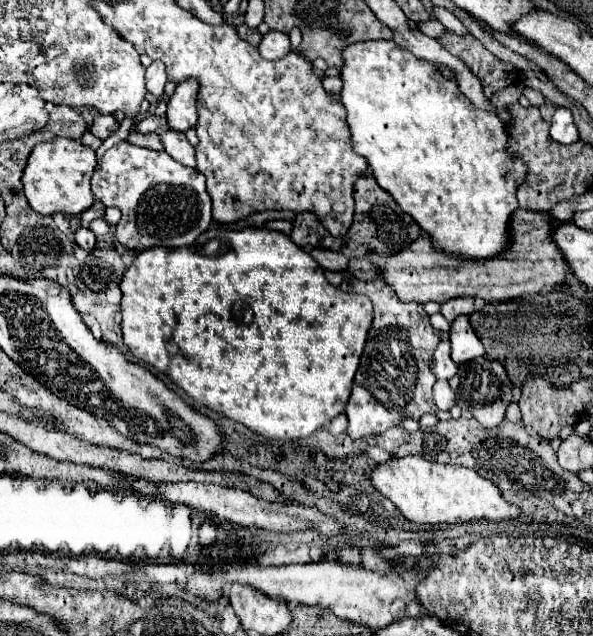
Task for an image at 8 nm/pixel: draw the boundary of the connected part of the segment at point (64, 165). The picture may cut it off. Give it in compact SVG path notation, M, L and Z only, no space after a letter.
M55 138L51 142L37 144L23 170L23 188L29 206L39 214L67 214L77 216L95 204L91 192L91 176L97 166L97 154L93 148L69 138Z

